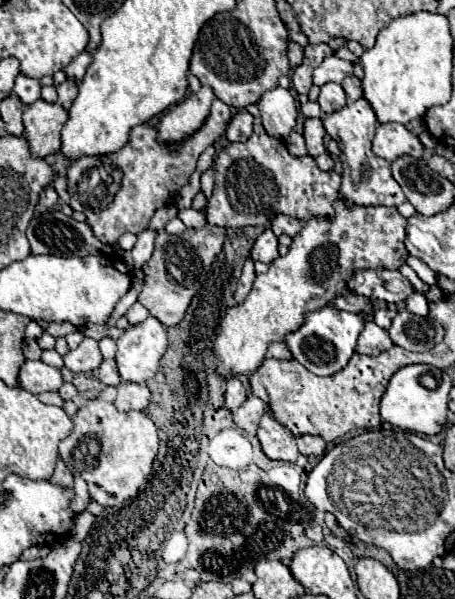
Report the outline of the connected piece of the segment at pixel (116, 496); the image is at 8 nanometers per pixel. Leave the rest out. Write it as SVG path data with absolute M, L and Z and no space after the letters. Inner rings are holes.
M88 400L84 408L78 410L78 414L72 418L74 428L70 436L66 436L60 442L60 458L66 462L66 466L74 472L80 474L88 482L88 492L90 498L102 506L120 506L124 500L134 498L146 484L148 476L152 474L152 464L158 454L158 434L154 422L144 414L144 412L118 412L114 404L104 402L104 400ZM92 440L98 440L98 450L92 454Z

